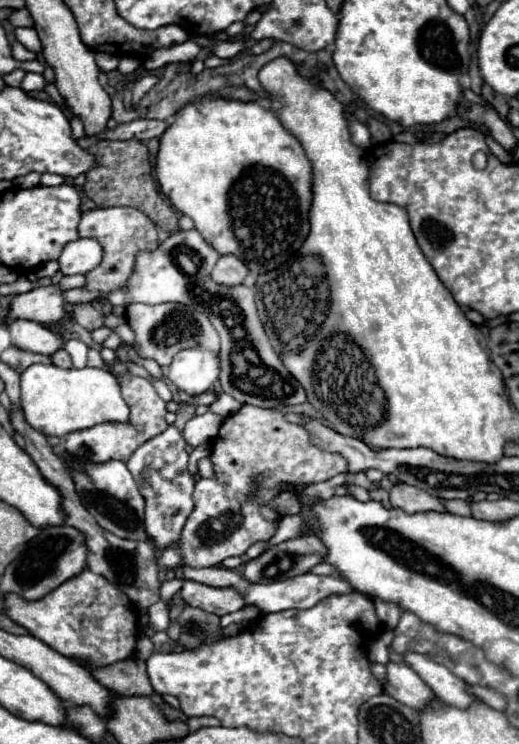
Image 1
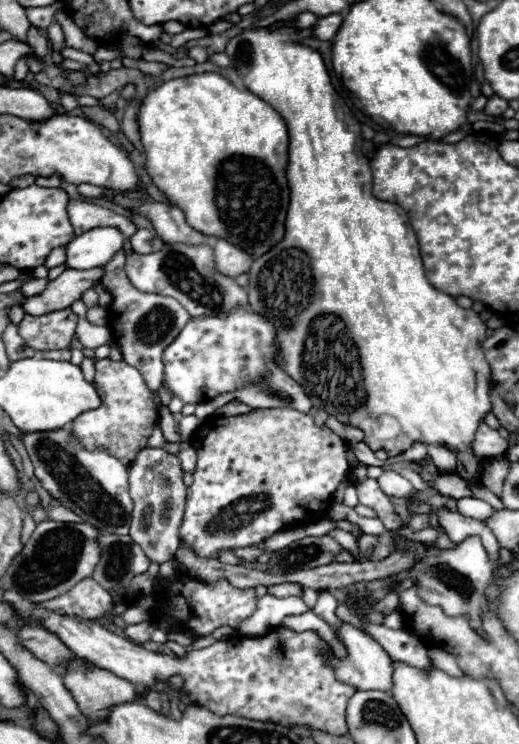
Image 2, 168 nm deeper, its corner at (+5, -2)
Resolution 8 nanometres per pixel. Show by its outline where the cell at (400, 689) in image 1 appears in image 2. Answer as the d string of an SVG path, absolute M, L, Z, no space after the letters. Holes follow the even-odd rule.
M344 624L340 628L340 640L344 642L344 646L348 650L348 658L344 658L344 660L340 660L336 656L332 658L332 666L336 670L338 680L342 680L346 684L352 684L358 690L386 690L386 692L390 692L392 686L394 686L394 680L392 680L394 662L384 652L384 648L372 636L368 636L366 632L358 630L350 624Z

